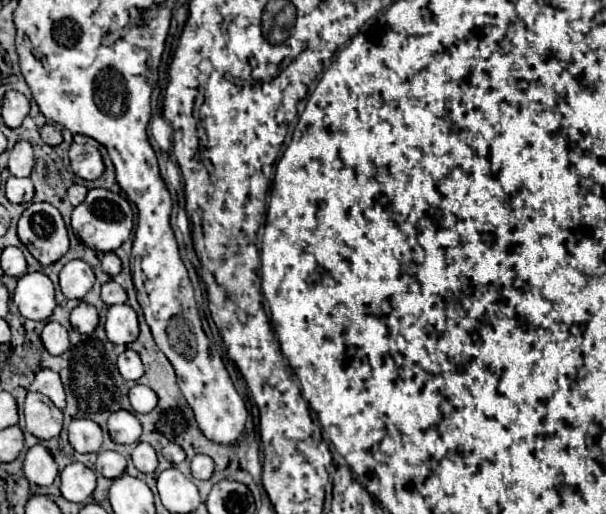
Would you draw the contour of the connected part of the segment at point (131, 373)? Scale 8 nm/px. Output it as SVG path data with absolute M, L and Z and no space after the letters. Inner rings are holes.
M125 350L119 360L117 360L117 366L119 366L119 372L125 380L139 380L143 376L143 362L139 358L137 352L133 350Z

